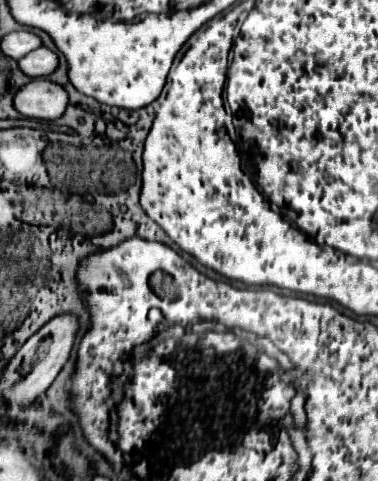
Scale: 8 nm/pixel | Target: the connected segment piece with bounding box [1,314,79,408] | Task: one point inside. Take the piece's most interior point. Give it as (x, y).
(48, 350)

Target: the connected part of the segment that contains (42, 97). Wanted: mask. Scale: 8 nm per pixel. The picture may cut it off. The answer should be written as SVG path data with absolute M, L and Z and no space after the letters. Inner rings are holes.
M33 80L25 84L13 98L15 108L27 116L37 120L57 120L67 110L67 92L49 80Z

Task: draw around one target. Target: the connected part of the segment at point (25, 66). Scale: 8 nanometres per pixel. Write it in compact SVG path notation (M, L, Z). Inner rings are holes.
M45 46L29 52L23 60L19 60L19 68L31 78L45 78L49 72L55 72L55 66L59 66L57 54Z

